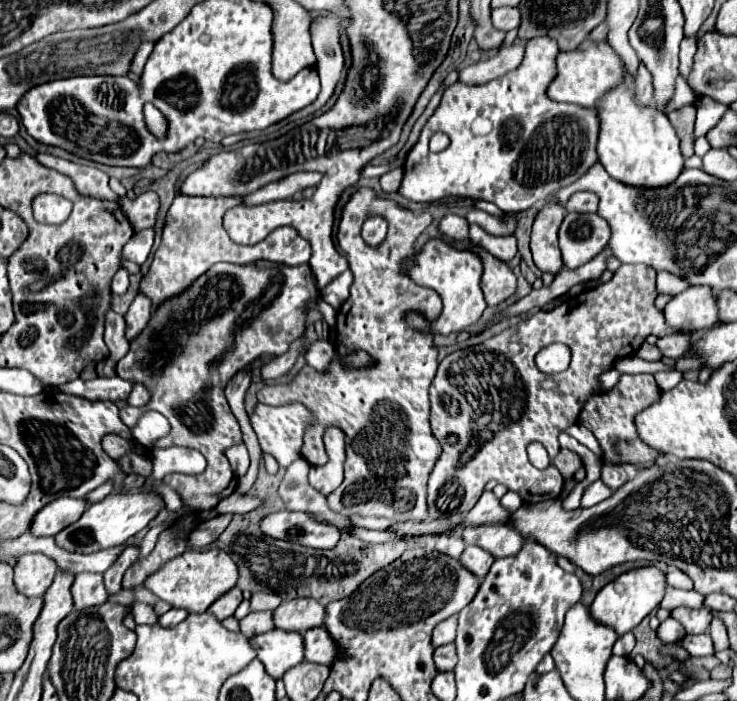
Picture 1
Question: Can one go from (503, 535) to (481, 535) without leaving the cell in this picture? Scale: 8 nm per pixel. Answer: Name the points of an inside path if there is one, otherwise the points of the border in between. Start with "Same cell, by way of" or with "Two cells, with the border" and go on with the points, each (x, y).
Same cell, by way of (492, 538)

